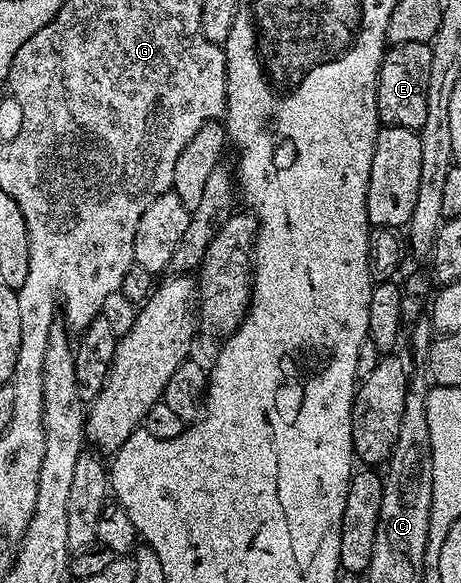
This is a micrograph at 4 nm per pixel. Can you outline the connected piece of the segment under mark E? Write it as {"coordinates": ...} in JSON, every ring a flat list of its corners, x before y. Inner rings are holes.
{"coordinates":[[425,42,390,46,378,73,378,121,382,126,421,130,428,116,428,72,432,72,432,52]]}

